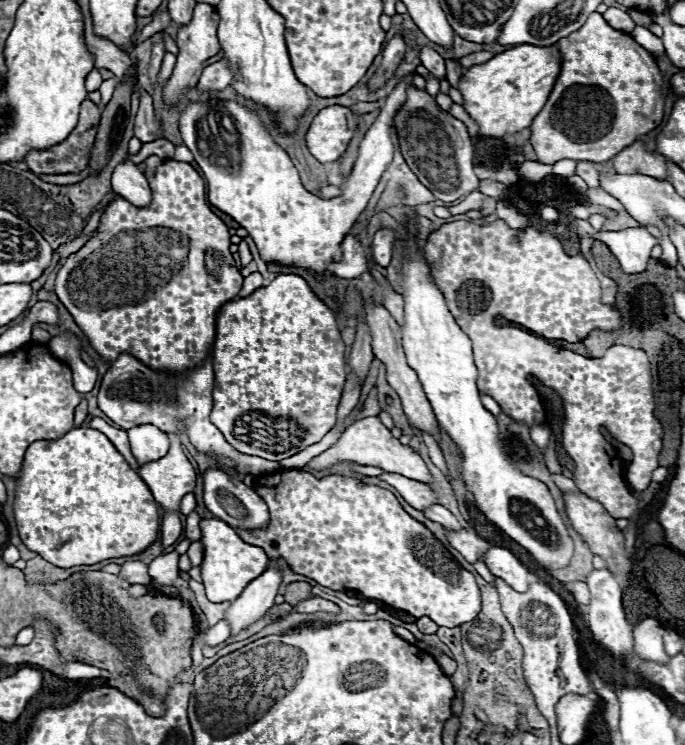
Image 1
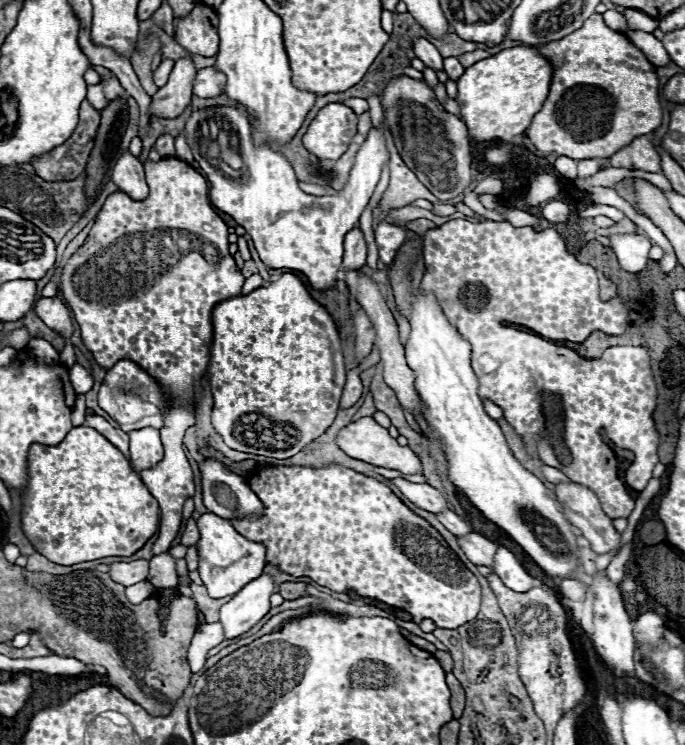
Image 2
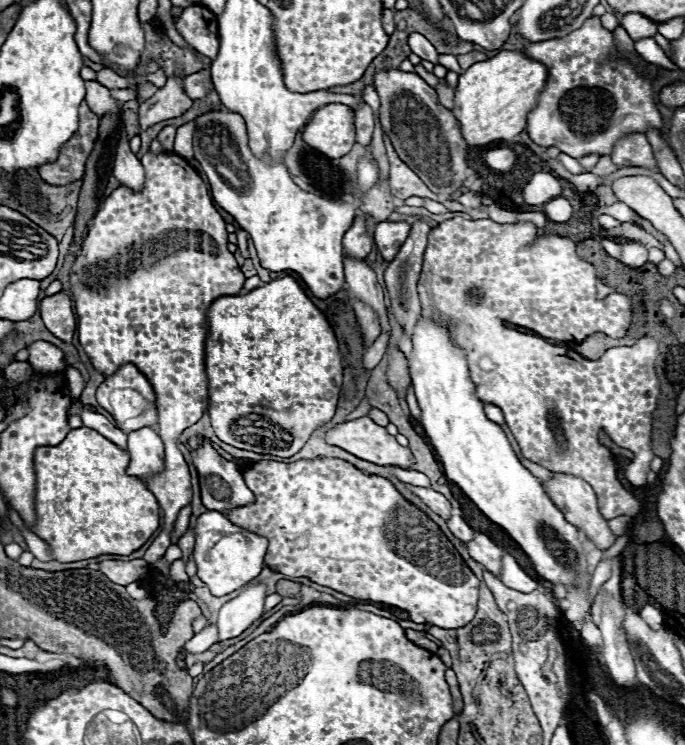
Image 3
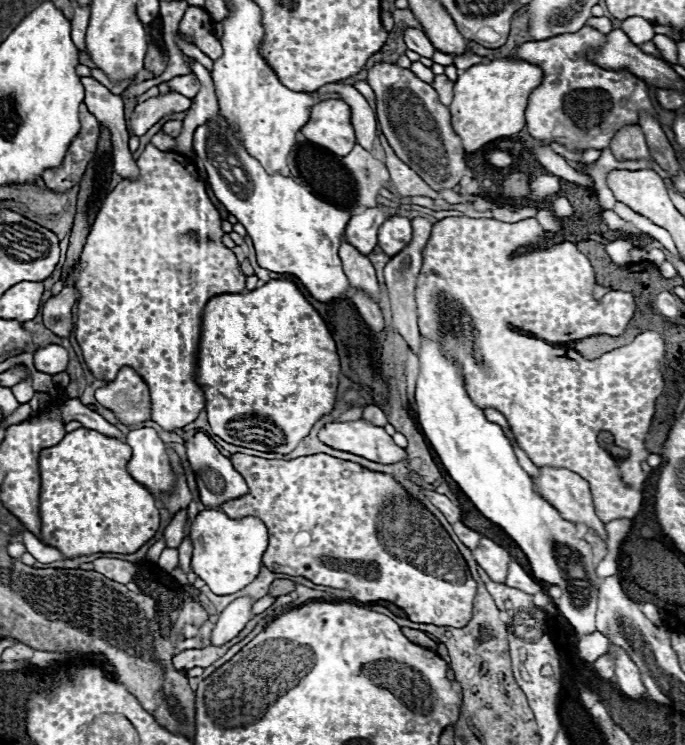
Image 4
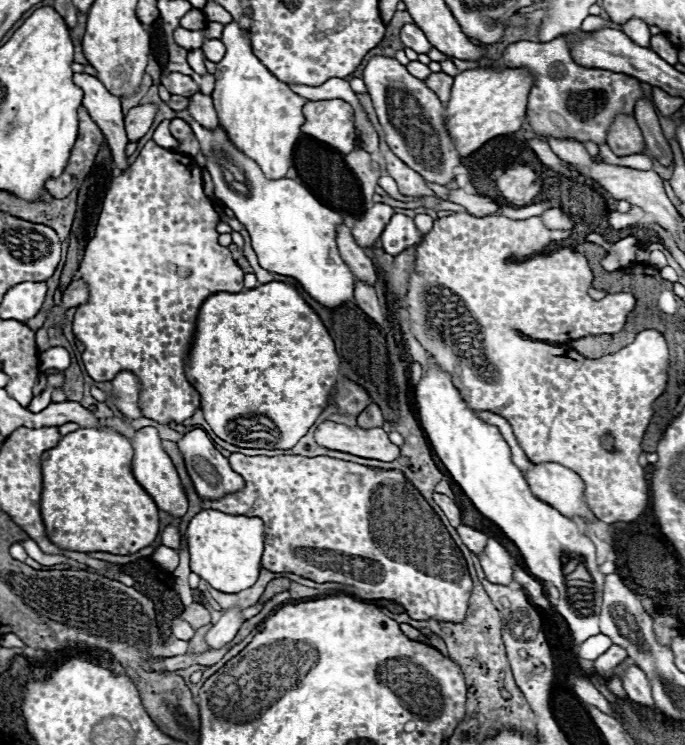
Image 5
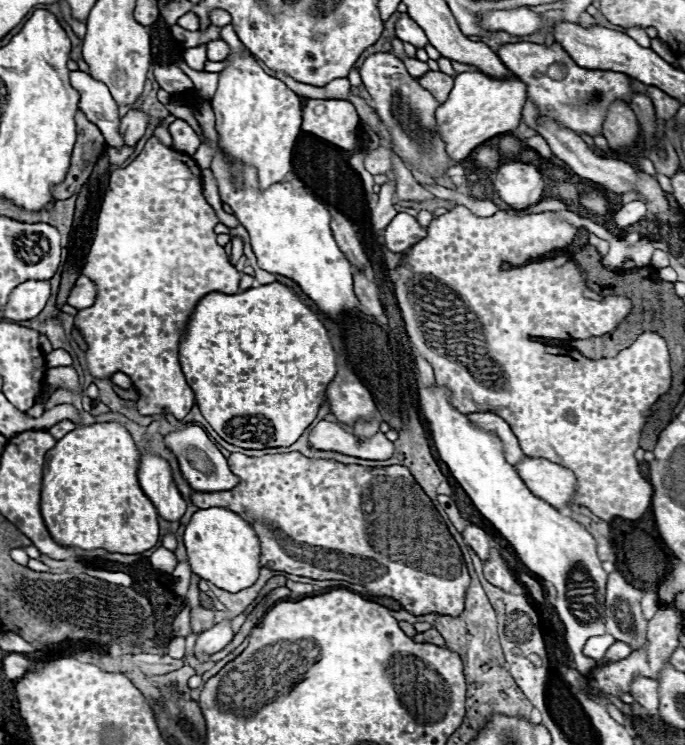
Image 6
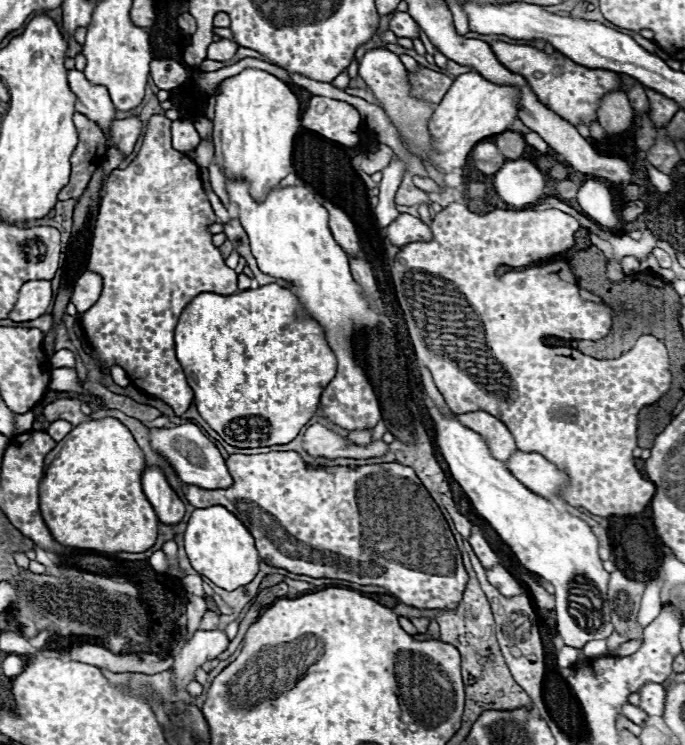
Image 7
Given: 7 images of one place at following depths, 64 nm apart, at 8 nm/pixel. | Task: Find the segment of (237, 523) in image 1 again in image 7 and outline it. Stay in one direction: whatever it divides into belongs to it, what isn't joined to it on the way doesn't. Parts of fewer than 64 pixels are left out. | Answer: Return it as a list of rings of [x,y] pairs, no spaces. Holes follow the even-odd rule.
[[[182,424],[174,428],[152,428],[150,440],[152,440],[152,448],[170,460],[172,468],[176,470],[176,474],[184,484],[200,486],[204,490],[224,490],[232,486],[232,476],[224,466],[224,458],[196,424]]]

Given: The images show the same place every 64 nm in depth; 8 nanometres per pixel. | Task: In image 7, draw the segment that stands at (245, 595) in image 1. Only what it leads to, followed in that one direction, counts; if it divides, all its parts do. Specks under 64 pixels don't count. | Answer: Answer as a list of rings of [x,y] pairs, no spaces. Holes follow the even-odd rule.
[[[198,630],[194,638],[182,648],[182,652],[174,658],[174,684],[186,686],[190,680],[194,680],[194,672],[198,666],[202,666],[208,660],[214,660],[218,654],[222,654],[228,646],[228,636],[224,630]]]

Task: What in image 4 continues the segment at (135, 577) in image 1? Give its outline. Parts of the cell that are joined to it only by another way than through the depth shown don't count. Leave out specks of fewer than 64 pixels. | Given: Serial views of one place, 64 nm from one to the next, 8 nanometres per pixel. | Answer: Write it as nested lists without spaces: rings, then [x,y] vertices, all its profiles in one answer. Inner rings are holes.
[[[98,558],[92,562],[94,570],[104,574],[106,578],[120,582],[120,584],[128,584],[134,580],[134,576],[138,574],[138,564],[136,562],[124,562],[124,560],[116,558]]]

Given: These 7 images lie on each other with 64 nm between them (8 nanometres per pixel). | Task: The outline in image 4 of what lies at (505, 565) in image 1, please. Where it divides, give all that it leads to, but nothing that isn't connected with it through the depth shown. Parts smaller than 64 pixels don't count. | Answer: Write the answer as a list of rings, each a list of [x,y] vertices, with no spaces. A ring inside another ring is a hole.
[[[510,560],[510,564],[508,564],[506,584],[512,586],[512,588],[522,590],[522,592],[526,592],[526,594],[536,594],[536,592],[542,590],[540,584],[536,582],[518,562],[514,562],[514,560]]]

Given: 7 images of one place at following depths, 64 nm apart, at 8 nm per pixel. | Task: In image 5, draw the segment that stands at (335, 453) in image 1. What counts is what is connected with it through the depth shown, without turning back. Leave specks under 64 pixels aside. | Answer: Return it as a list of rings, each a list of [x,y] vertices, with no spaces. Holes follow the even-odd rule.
[[[326,420],[318,426],[314,438],[320,446],[348,452],[360,458],[392,462],[400,456],[400,448],[388,440],[388,434],[382,428],[360,428],[360,426],[348,428],[344,424]]]

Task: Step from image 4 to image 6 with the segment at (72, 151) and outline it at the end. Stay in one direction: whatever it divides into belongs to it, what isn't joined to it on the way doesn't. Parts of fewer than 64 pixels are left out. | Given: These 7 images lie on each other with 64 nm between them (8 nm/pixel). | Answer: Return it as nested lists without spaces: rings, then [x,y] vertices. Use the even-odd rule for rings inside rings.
[[[76,112],[76,126],[78,126],[78,140],[72,154],[70,170],[64,178],[64,182],[52,186],[54,200],[66,200],[72,194],[78,194],[84,182],[90,178],[92,168],[98,160],[98,156],[106,150],[104,136],[100,134],[98,126],[92,124],[84,112]]]

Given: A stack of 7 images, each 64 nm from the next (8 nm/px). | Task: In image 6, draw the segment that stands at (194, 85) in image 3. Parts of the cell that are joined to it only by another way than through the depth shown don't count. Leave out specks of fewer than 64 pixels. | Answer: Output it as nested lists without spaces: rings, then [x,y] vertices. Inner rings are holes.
[[[154,66],[154,76],[160,84],[160,88],[164,88],[170,94],[178,94],[178,92],[186,92],[190,90],[194,84],[190,82],[190,78],[176,66]]]

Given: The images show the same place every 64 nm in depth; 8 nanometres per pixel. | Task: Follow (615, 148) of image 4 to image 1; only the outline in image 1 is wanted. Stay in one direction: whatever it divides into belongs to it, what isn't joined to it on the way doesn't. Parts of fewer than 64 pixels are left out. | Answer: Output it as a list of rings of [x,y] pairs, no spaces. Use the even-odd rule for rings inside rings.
[[[634,142],[614,156],[614,170],[618,174],[644,174],[668,180],[666,158],[656,152],[646,152],[642,142]]]

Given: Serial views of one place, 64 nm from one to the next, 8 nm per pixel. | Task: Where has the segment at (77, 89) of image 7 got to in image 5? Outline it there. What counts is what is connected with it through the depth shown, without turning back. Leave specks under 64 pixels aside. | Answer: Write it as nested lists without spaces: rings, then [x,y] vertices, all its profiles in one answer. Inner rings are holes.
[[[74,74],[74,82],[76,82],[76,86],[80,86],[84,90],[82,106],[88,110],[92,120],[104,132],[104,136],[106,136],[106,140],[108,140],[108,144],[112,148],[116,168],[128,170],[126,144],[128,144],[129,140],[126,138],[120,98],[110,94],[104,88],[104,84],[94,76]]]

